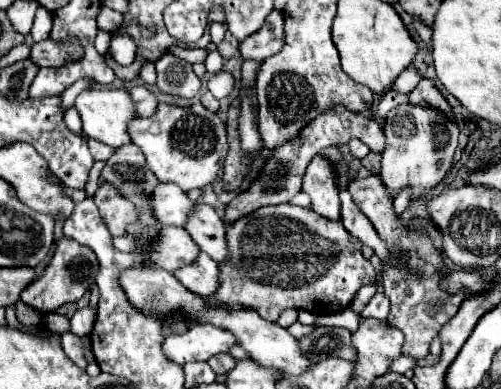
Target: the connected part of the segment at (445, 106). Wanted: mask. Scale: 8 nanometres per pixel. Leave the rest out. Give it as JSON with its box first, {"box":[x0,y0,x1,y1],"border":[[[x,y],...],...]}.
{"box":[409,78,455,120],"border":[[[429,78],[421,80],[419,86],[413,92],[409,92],[409,102],[417,104],[417,106],[431,106],[431,108],[443,112],[449,120],[455,120],[449,102],[443,98],[443,94],[439,92],[439,88]]]}

